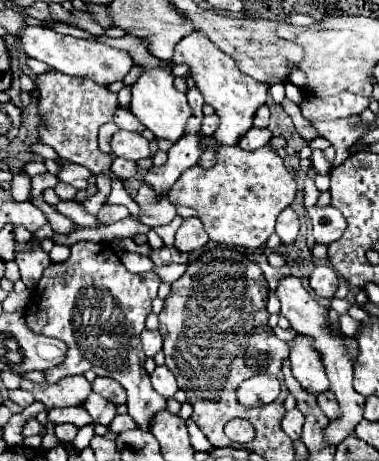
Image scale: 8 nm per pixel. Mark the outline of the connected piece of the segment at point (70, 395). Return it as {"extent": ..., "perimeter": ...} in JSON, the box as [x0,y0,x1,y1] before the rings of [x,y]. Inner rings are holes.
{"extent":[20,376,92,408],"perimeter":[[[66,376],[56,384],[36,384],[22,380],[20,388],[32,392],[34,398],[44,402],[48,408],[82,406],[92,392],[90,382],[84,376]]]}

